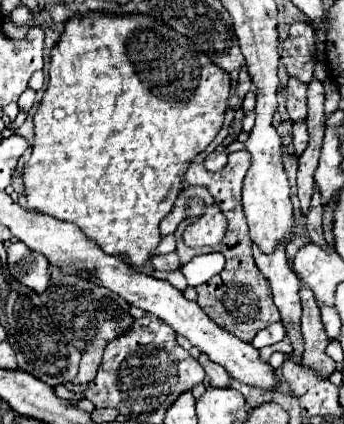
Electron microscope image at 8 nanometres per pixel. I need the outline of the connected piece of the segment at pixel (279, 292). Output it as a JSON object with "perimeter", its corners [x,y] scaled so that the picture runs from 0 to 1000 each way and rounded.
{"perimeter":[[[735,580],[735,604],[747,632],[765,642],[765,651],[782,660],[794,684],[794,712],[817,741],[817,759],[834,778],[834,797],[846,802],[852,830],[840,835],[840,849],[858,858],[875,858],[881,840],[881,788],[875,788],[875,717],[869,717],[869,656],[840,632],[828,580],[805,580],[794,599],[765,599]]]}

